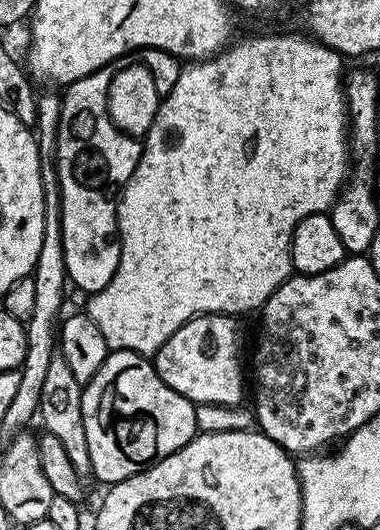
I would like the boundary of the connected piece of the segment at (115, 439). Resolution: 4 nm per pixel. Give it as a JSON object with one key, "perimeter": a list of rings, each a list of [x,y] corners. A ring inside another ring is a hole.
{"perimeter":[[[113,351],[106,357],[106,361],[102,361],[91,381],[83,384],[83,388],[82,421],[86,429],[86,445],[90,449],[92,475],[100,478],[104,485],[134,477],[159,459],[170,457],[185,447],[198,434],[196,404],[182,397],[182,393],[174,393],[174,389],[170,389],[166,381],[158,377],[155,362],[151,358],[133,351]]]}

